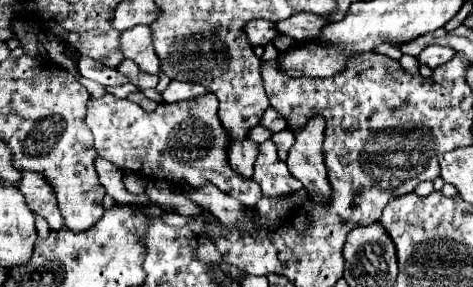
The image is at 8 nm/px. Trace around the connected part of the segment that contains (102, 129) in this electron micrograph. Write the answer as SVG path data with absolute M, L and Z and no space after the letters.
M210 92L198 98L188 98L186 102L164 102L154 112L146 112L138 104L120 100L112 94L106 94L100 100L90 98L86 124L94 134L94 148L98 156L114 162L122 170L132 170L144 178L186 182L194 188L212 182L244 206L256 206L262 198L258 184L238 176L228 164L228 136L218 120L218 98Z

